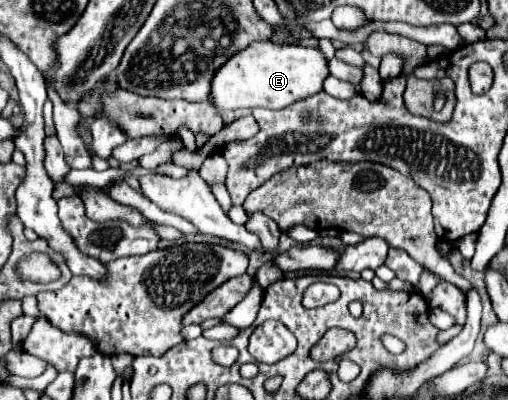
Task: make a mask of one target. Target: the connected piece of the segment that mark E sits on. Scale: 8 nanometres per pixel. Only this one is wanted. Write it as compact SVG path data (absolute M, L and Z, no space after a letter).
M253 41L229 57L211 81L211 103L221 111L231 109L283 109L299 99L305 99L323 89L323 79L329 75L327 59L319 49L303 45L281 45L271 41Z

